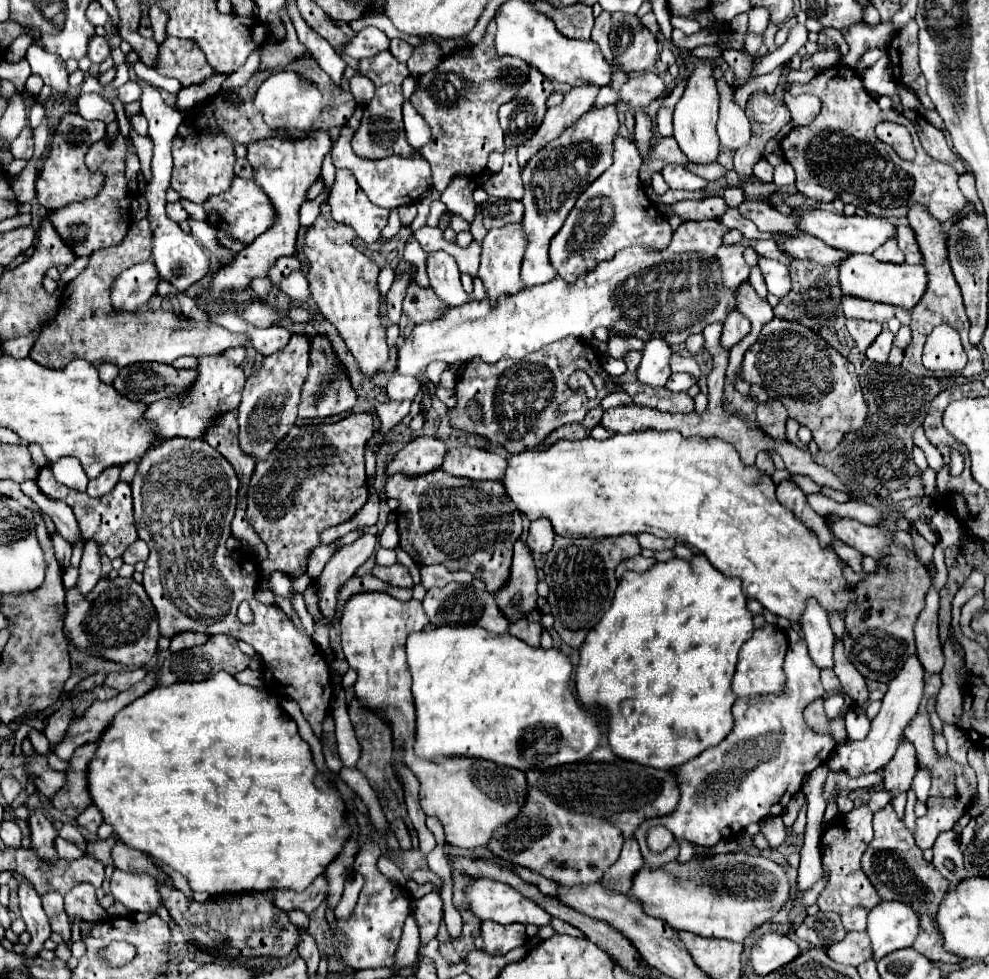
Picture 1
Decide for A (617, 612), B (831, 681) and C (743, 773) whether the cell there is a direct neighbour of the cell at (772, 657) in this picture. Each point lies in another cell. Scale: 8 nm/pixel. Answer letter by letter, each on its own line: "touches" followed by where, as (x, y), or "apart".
A: touches (736, 664)
B: apart
C: touches (772, 693)

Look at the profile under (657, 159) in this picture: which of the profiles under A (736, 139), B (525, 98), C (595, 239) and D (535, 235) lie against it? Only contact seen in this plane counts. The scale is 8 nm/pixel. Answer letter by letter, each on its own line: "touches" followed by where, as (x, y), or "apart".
A: apart
B: apart
C: touches (640, 176)
D: apart

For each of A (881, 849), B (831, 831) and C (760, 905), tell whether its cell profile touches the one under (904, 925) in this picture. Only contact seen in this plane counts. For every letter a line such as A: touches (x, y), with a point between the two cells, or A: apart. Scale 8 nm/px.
A: touches (912, 909)
B: touches (868, 914)
C: apart

